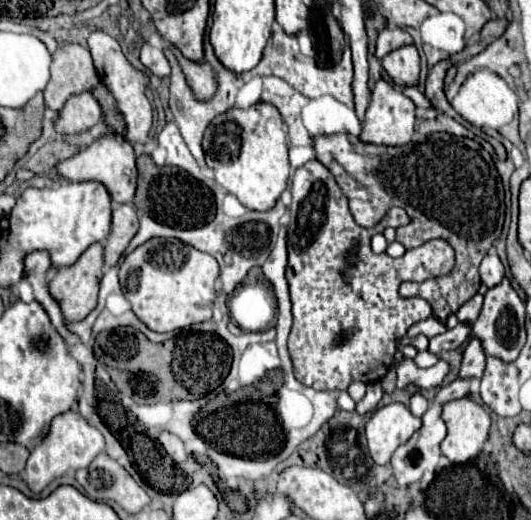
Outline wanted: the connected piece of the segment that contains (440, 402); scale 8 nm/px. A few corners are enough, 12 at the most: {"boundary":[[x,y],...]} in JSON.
{"boundary":[[467,379],[437,391],[421,429],[393,453],[399,485],[419,481],[441,457],[445,401],[465,397]]}

